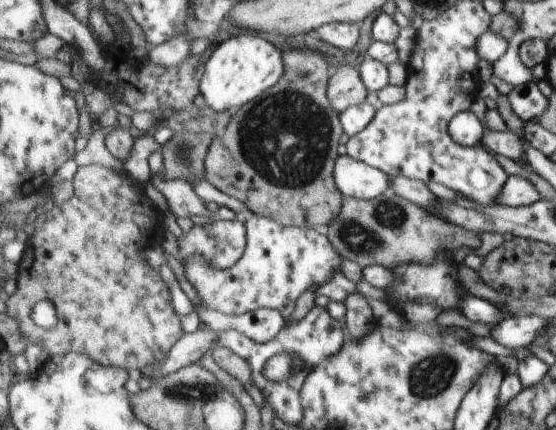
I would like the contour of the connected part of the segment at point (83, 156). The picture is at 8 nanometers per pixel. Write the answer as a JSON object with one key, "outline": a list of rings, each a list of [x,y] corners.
{"outline":[[[100,124],[93,126],[86,145],[79,151],[79,154],[75,154],[75,158],[72,158],[78,167],[102,165],[108,168],[115,168],[115,170],[125,171],[123,162],[119,158],[115,158],[115,156],[107,150],[107,146],[105,146],[107,132],[108,131]]]}

